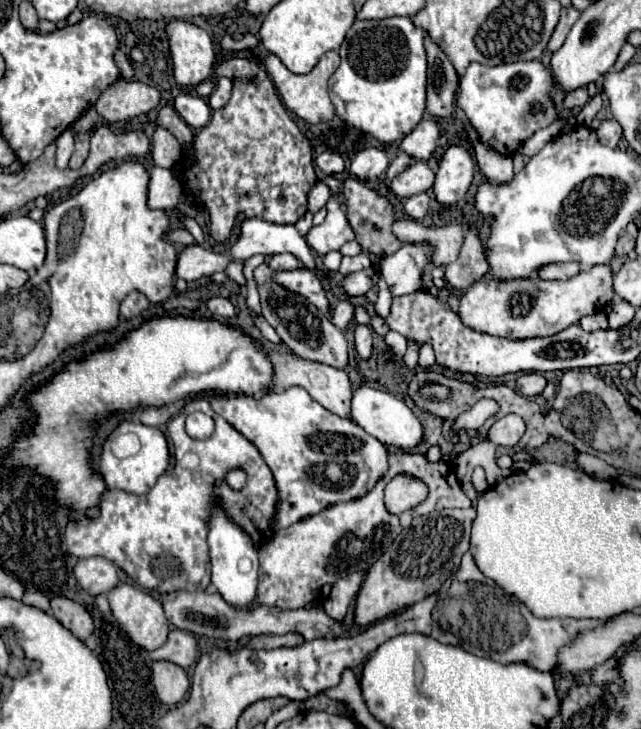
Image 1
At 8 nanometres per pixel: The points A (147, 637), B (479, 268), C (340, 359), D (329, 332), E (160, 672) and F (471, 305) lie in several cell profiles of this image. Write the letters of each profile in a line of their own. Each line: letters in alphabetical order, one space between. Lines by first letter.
A
B
C D
E
F

